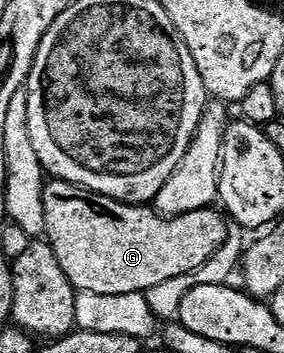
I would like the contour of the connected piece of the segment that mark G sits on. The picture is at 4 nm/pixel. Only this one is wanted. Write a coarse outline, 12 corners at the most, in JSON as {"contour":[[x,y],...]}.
{"contour":[[52,180],[46,241],[77,292],[151,292],[226,244],[216,208]]}

